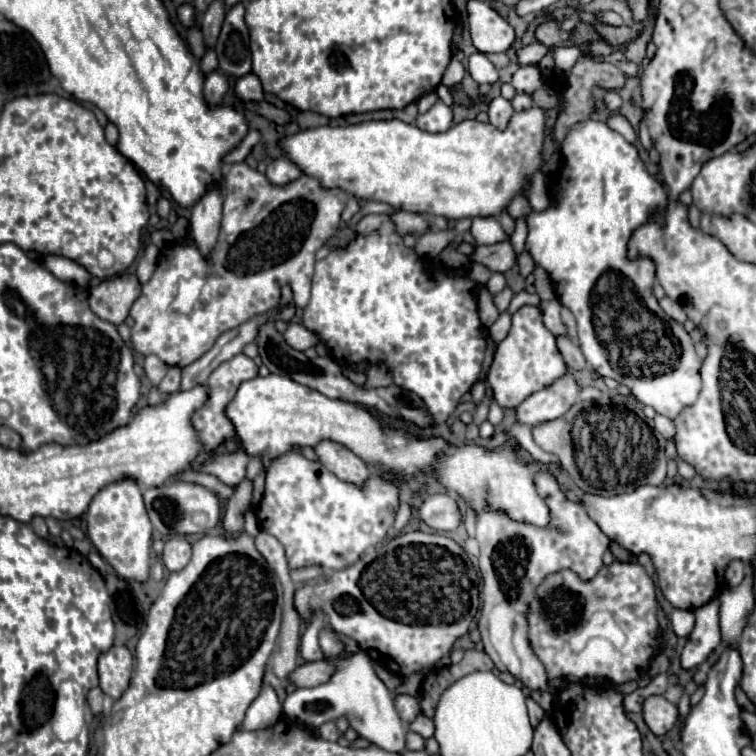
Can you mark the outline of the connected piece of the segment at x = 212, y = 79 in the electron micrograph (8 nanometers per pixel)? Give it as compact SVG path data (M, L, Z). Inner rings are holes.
M213 70L213 72L207 74L207 78L205 78L205 98L207 98L209 104L219 104L227 90L229 90L227 74L223 74L219 70Z

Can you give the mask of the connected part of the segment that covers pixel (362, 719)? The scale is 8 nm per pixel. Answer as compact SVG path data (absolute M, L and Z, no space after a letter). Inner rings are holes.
M357 652L353 656L347 656L343 660L333 660L333 662L337 666L337 672L327 684L315 688L297 688L295 692L287 694L283 702L283 712L287 714L287 718L293 718L293 722L297 724L319 728L327 720L337 720L339 716L347 716L349 726L361 738L373 742L375 746L387 752L403 754L407 730L395 710L391 692L377 678L371 658L365 652Z

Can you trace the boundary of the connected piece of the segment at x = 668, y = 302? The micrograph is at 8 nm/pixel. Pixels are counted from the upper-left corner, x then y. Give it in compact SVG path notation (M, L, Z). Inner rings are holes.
M663 298L663 300L659 300L659 304L661 304L661 308L663 308L663 312L669 316L669 318L673 318L673 320L677 320L677 322L685 322L687 320L687 314L681 310L681 306L677 306L677 302L673 302L671 298Z

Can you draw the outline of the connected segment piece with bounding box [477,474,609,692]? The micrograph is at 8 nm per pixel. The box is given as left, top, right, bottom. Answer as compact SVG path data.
M537 474L539 494L545 498L553 522L545 528L509 522L505 514L485 512L477 516L477 542L481 546L479 570L483 578L483 604L479 616L481 642L493 664L501 672L513 674L531 690L547 690L547 670L529 644L529 596L553 572L573 570L583 580L591 580L603 568L603 554L609 548L609 538L587 516L585 508L569 502L551 474Z

